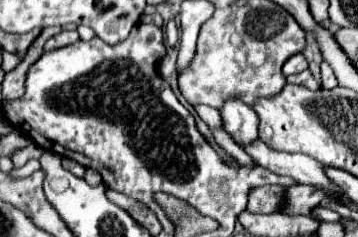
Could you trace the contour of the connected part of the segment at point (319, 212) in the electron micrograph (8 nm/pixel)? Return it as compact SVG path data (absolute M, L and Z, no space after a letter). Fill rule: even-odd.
M315 207L313 211L311 211L311 215L317 219L317 221L339 221L341 217L335 213L335 211L329 211L329 209L323 209L323 207Z

